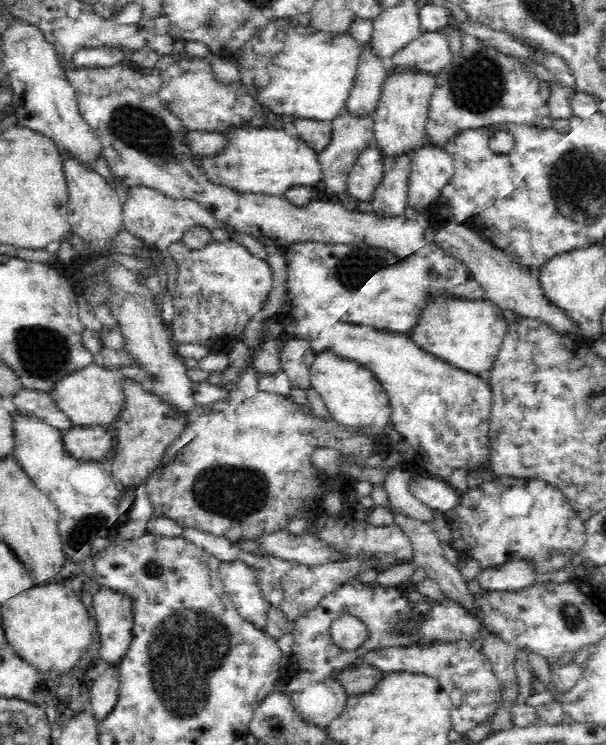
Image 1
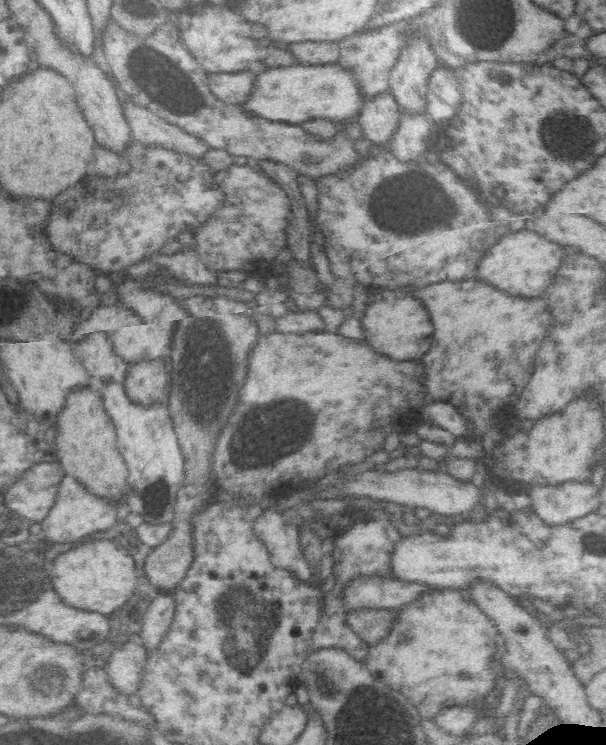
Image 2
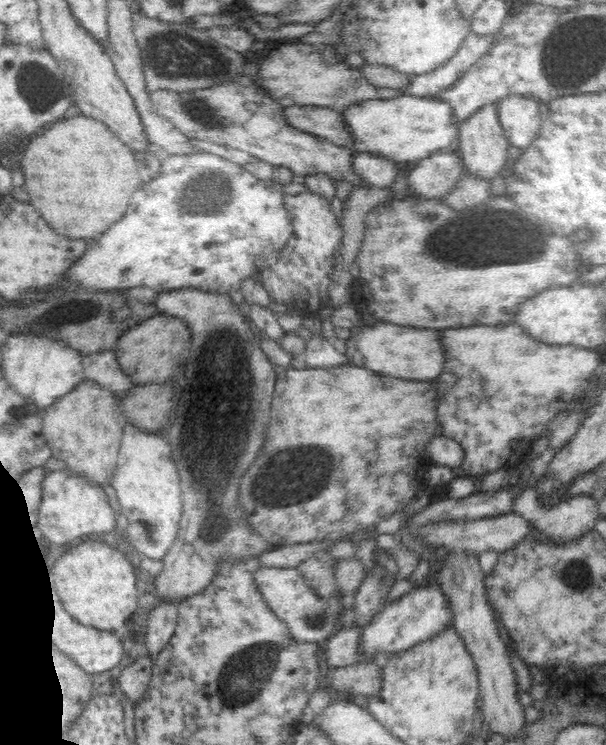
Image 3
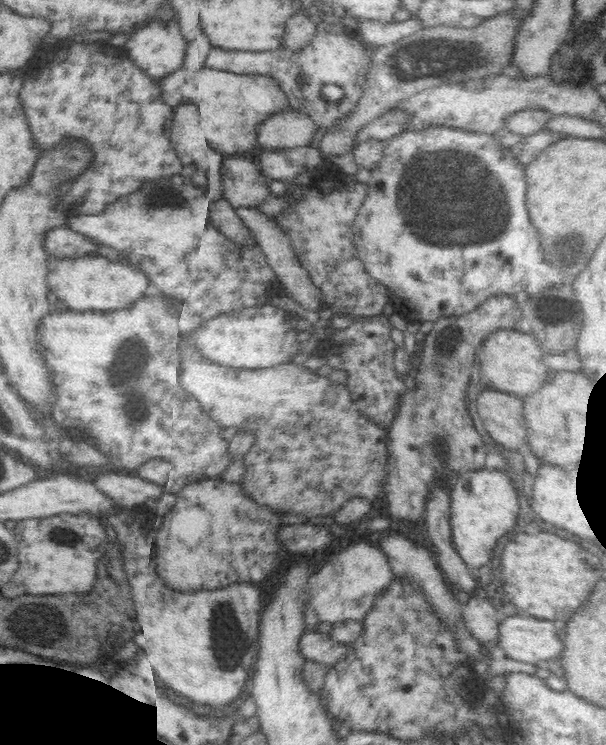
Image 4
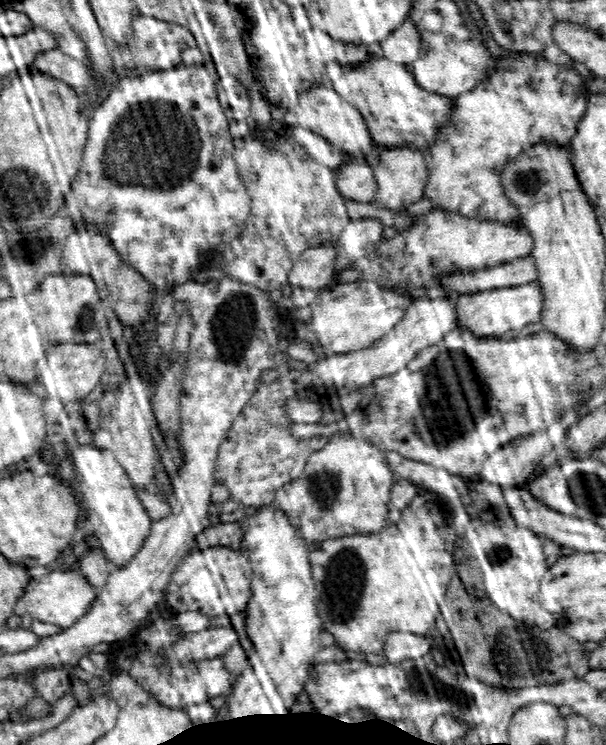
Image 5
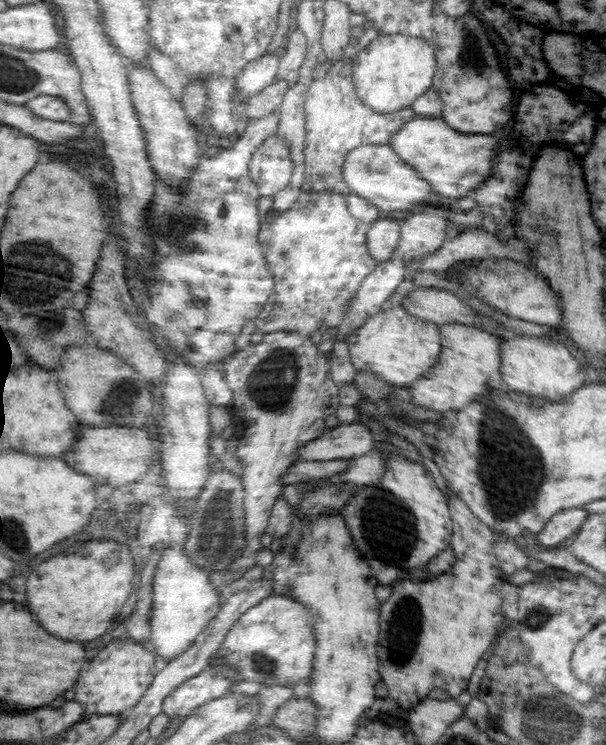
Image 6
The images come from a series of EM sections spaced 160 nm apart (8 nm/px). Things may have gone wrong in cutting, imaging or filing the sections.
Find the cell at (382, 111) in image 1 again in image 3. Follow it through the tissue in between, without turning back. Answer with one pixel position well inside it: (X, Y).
(483, 144)

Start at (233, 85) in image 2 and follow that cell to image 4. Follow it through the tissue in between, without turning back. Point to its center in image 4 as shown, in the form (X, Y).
(293, 129)

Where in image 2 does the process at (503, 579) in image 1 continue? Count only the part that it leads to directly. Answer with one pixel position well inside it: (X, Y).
(552, 507)

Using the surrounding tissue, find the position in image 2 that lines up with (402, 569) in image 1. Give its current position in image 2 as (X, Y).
(434, 500)

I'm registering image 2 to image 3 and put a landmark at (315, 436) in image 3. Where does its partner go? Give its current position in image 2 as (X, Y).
(299, 394)

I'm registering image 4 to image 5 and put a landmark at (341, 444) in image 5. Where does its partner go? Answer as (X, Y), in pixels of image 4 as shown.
(219, 473)

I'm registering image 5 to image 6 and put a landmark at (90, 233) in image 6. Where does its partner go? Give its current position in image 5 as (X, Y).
(72, 158)

